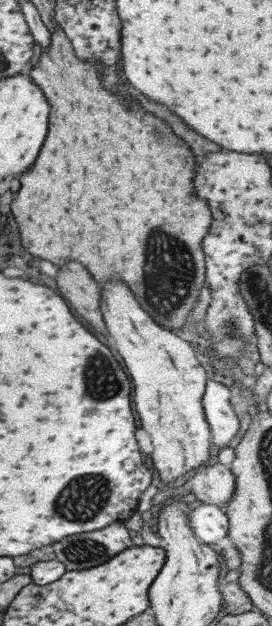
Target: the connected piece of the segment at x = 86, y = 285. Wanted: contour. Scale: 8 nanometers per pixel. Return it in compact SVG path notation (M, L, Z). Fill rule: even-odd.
M69 260L57 268L55 284L69 306L73 306L77 314L81 314L93 328L105 334L105 323L99 314L99 288L95 286L89 272L81 264Z

